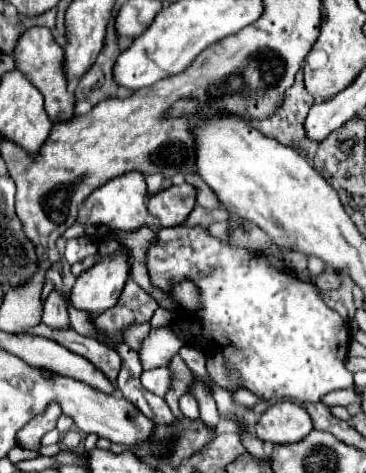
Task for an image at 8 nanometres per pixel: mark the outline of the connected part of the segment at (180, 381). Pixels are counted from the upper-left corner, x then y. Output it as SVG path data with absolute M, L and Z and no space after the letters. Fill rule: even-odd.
M180 355L174 357L174 361L170 363L170 369L174 371L174 383L172 383L172 387L170 387L170 391L166 393L164 399L166 399L166 403L170 405L174 416L177 419L182 419L183 415L179 409L178 397L184 395L184 393L188 393L190 387L194 385L194 381L202 381L202 379L196 377L196 375L188 369L188 365L182 361Z

